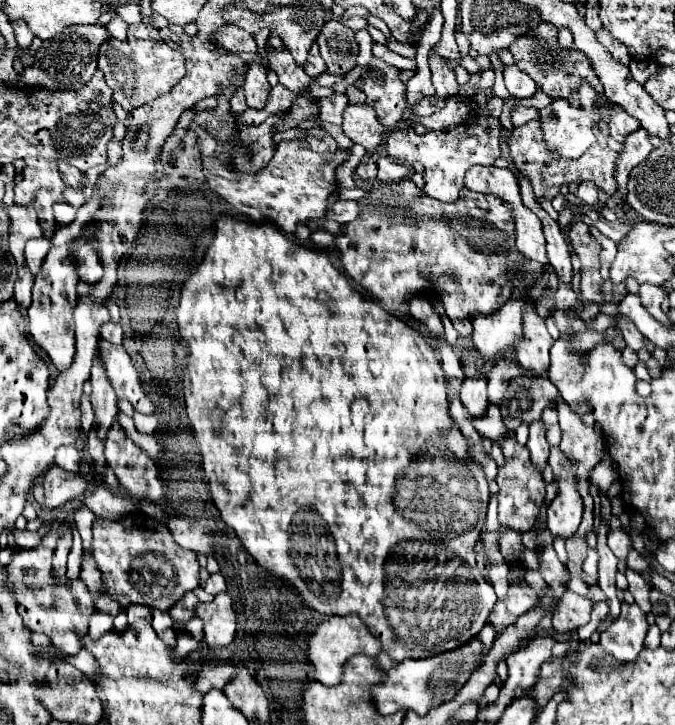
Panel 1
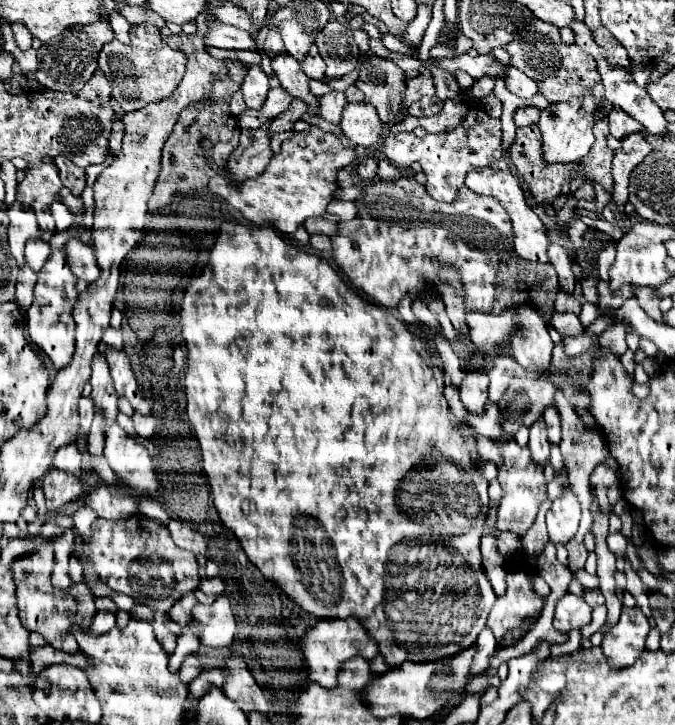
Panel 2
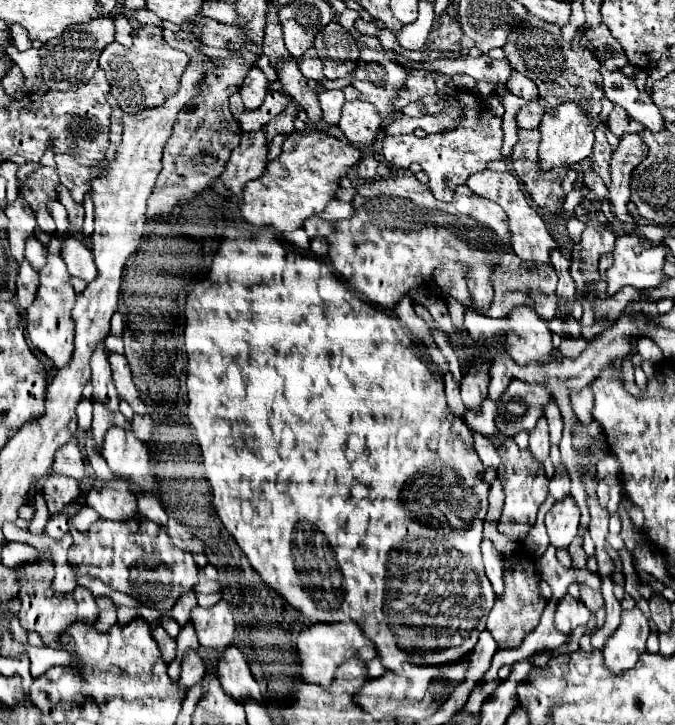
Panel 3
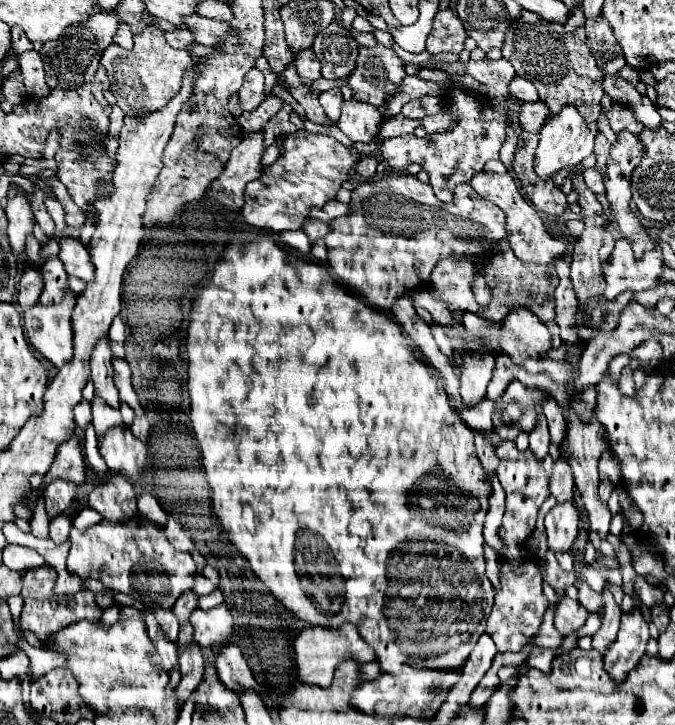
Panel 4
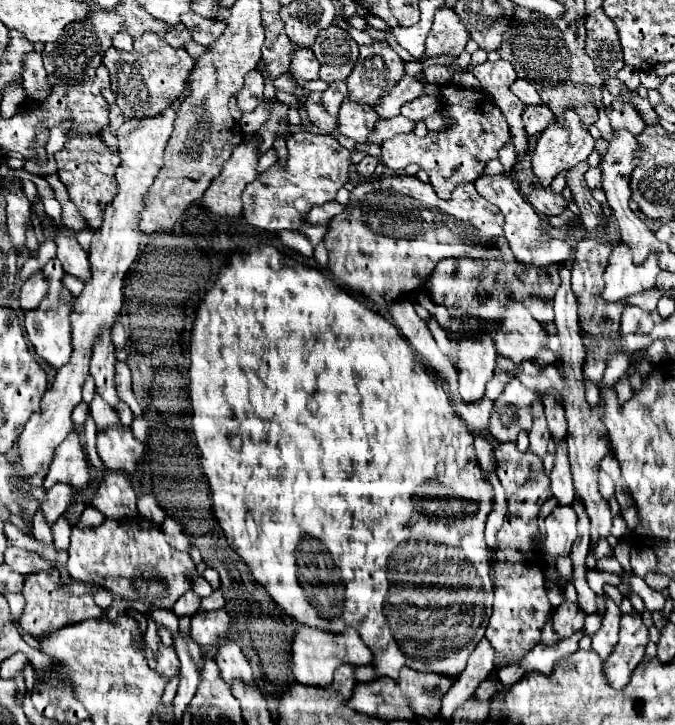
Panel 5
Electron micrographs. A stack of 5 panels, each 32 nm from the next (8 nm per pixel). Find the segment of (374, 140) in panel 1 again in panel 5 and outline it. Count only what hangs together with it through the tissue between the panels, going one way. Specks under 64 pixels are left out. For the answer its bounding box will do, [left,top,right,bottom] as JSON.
[338,100,380,142]

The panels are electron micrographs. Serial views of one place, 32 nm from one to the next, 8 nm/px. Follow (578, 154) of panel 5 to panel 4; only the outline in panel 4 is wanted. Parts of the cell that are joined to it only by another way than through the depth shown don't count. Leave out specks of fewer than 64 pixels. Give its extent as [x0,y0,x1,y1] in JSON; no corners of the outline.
[536,104,594,176]

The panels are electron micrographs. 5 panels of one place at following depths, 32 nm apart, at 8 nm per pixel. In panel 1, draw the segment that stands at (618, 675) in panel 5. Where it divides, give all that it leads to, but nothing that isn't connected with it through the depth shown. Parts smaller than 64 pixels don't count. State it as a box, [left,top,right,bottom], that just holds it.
[600,604,648,662]

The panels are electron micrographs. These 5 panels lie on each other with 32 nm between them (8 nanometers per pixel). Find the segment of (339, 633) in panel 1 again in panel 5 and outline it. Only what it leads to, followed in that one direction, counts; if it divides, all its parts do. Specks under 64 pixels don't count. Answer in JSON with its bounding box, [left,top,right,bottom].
[292,626,372,688]

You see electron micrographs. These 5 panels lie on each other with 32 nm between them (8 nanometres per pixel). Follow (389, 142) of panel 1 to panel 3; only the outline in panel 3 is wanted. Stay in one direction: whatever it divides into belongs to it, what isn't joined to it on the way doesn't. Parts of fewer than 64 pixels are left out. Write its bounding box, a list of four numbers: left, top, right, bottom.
[382,92,502,202]

